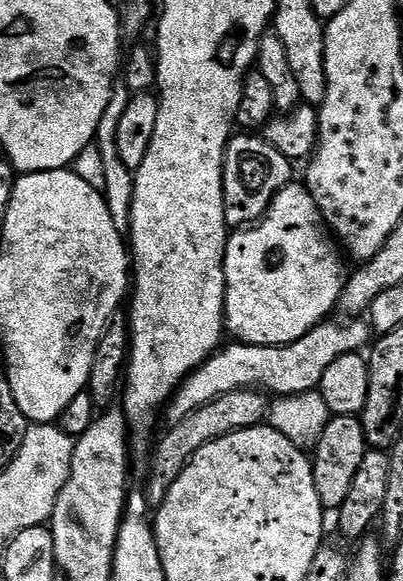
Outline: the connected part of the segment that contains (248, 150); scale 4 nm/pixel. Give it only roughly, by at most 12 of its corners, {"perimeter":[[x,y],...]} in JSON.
{"perimeter":[[234,134],[223,165],[225,224],[264,219],[294,178],[264,138]]}

